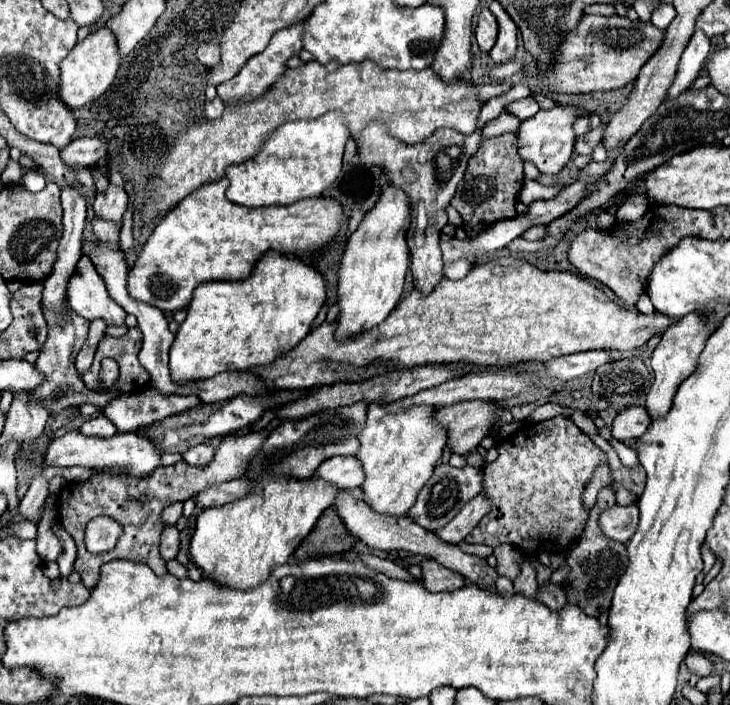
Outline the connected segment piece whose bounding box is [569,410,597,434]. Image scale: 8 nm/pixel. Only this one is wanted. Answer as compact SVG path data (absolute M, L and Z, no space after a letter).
M571 410L571 414L569 414L569 418L585 432L585 434L595 434L595 424L593 424L593 420L583 412L583 410Z

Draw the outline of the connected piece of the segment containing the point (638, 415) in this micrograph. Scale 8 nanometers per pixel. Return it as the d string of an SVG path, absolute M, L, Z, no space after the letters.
M633 406L633 408L627 408L621 414L617 414L611 434L617 440L625 442L629 438L639 438L647 430L649 424L651 424L651 418L649 418L647 410L641 406Z

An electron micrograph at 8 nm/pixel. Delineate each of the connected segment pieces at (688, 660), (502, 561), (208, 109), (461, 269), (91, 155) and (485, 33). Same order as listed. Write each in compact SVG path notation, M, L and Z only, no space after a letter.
M693 648L685 656L685 664L687 664L689 672L695 674L695 676L709 676L711 670L713 670L713 662L709 662L707 656L703 656L701 652L697 652Z
M503 544L499 548L495 548L495 558L497 558L497 572L509 580L517 578L521 572L521 562L525 560L525 556L519 552L519 548L511 546L511 544Z
M215 98L213 102L207 102L207 104L205 104L205 114L207 114L207 118L209 118L209 120L221 118L223 110L225 110L225 106L223 106L223 102L221 102L219 98Z
M459 260L459 262L455 262L455 264L449 264L449 266L445 266L443 268L443 272L445 272L445 278L451 278L451 280L459 280L459 278L463 278L469 270L471 270L471 262L469 260Z
M97 136L95 138L71 140L71 144L67 144L61 150L61 160L69 168L73 168L73 166L93 166L95 162L99 162L105 156L107 156L107 144Z
M483 8L479 18L477 18L477 28L475 28L475 40L483 52L489 52L497 40L497 18L491 14L489 8Z

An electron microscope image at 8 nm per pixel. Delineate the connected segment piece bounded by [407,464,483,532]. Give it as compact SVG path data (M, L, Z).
M439 464L433 470L433 476L427 480L427 484L423 486L423 490L417 496L415 506L407 512L407 516L411 520L415 520L421 528L433 532L441 526L445 526L447 522L451 522L455 518L455 514L477 494L481 494L481 484L483 484L483 472L479 468L451 468L449 464Z

